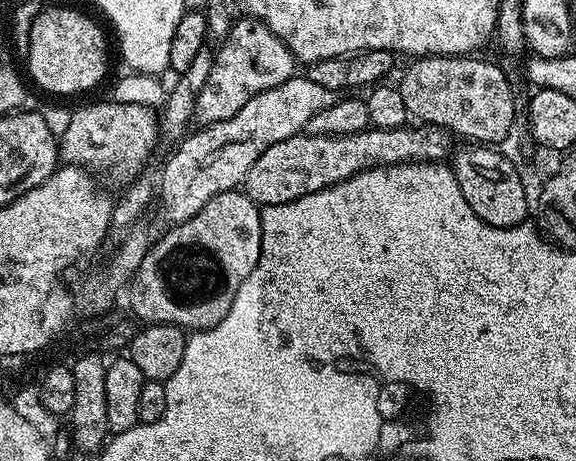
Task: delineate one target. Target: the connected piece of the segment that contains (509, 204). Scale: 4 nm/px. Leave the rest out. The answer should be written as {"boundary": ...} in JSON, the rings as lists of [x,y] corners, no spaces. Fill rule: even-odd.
{"boundary":[[[463,144],[454,151],[449,165],[455,172],[455,179],[461,188],[461,196],[469,200],[469,208],[485,220],[485,224],[505,228],[522,226],[528,221],[525,189],[522,187],[520,167],[514,165],[502,154],[502,149],[492,148],[487,144]],[[455,158],[455,159],[454,159]]]}

